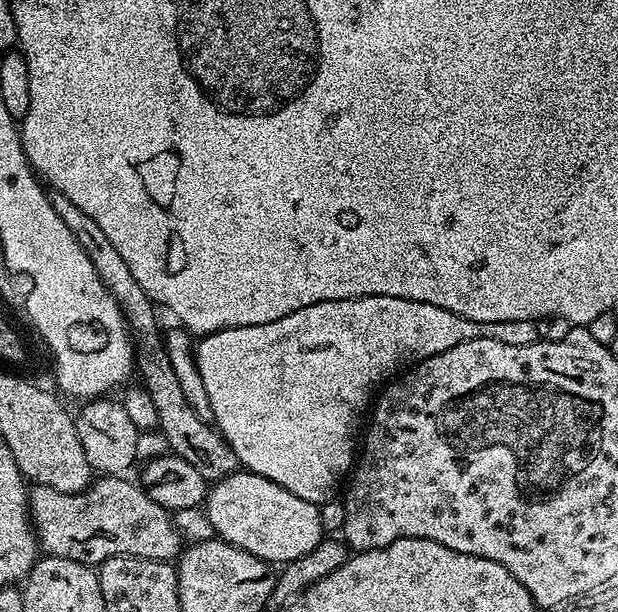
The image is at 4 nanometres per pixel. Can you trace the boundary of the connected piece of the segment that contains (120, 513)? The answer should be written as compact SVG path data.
M103 475L92 480L82 493L62 493L53 487L36 484L29 493L29 508L40 550L52 557L73 559L92 567L102 565L105 559L121 555L174 562L183 552L185 542L183 536L175 530L172 514L165 507L153 503L142 484L135 482L134 485L127 479L123 475Z

